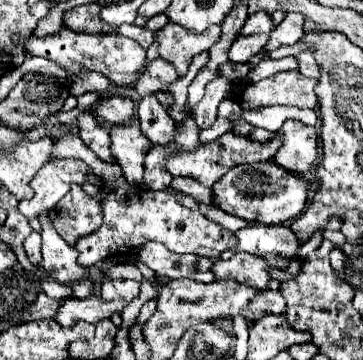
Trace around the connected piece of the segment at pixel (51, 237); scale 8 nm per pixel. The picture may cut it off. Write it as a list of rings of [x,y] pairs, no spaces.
[[[48,212],[38,216],[42,224],[42,268],[56,280],[56,282],[76,282],[90,274],[88,268],[80,266],[76,262],[78,252],[60,238],[60,234],[54,230]]]

